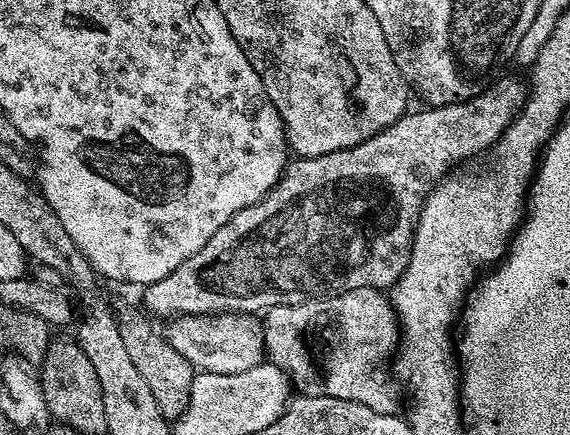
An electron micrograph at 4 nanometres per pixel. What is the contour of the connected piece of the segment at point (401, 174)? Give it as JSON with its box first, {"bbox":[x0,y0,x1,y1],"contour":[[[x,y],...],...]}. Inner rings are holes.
{"bbox":[141,77,529,319],"contour":[[[503,77],[500,81],[495,81],[480,91],[476,97],[470,97],[467,101],[454,101],[448,105],[433,105],[422,107],[414,113],[408,111],[403,116],[398,117],[392,125],[385,127],[377,135],[357,143],[357,147],[349,147],[341,151],[329,151],[329,155],[317,155],[316,157],[300,157],[298,159],[288,160],[287,167],[283,171],[283,176],[279,182],[270,189],[260,201],[245,207],[245,211],[237,211],[197,255],[185,259],[177,271],[165,275],[165,279],[157,279],[157,283],[146,286],[142,290],[143,301],[141,305],[152,318],[167,317],[174,319],[185,316],[208,316],[210,314],[235,313],[245,315],[245,313],[255,313],[266,311],[277,305],[293,305],[301,303],[301,299],[289,299],[289,283],[279,283],[279,269],[400,269],[405,271],[411,254],[411,240],[415,234],[415,224],[419,222],[419,210],[423,207],[423,200],[427,198],[428,193],[448,176],[447,168],[455,165],[458,161],[463,161],[466,157],[471,157],[474,153],[490,150],[492,145],[499,140],[500,134],[506,129],[508,122],[512,121],[524,103],[527,102],[529,85],[526,80],[519,77]]]}

